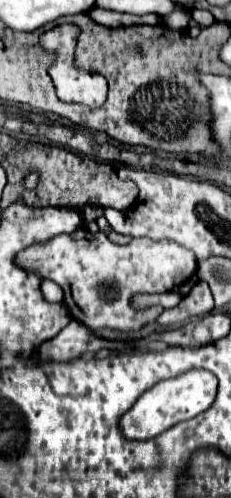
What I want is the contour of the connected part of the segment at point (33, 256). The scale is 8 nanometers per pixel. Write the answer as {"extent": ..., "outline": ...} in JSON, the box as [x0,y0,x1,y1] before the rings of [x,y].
{"extent":[17,229,215,331],"outline":[[[77,229],[73,235],[59,235],[49,243],[39,243],[21,251],[17,261],[23,267],[33,269],[37,275],[41,275],[41,279],[51,279],[63,291],[67,291],[65,305],[69,307],[71,317],[79,323],[85,323],[93,331],[101,327],[121,331],[141,329],[145,323],[155,321],[157,317],[161,325],[185,323],[193,317],[211,313],[215,307],[208,284],[199,281],[173,309],[163,311],[161,305],[153,305],[143,311],[135,311],[131,305],[133,295],[171,291],[173,285],[185,283],[197,269],[197,257],[193,251],[169,239],[151,241],[137,237],[127,245],[115,245],[105,237],[103,231],[91,233],[89,229]]]}

